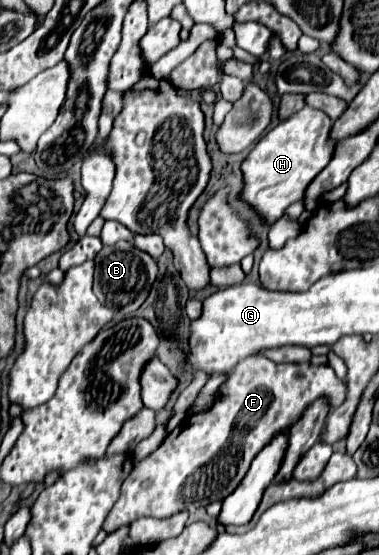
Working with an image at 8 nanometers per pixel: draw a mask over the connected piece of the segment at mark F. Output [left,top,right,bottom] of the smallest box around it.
[103,356,347,534]

